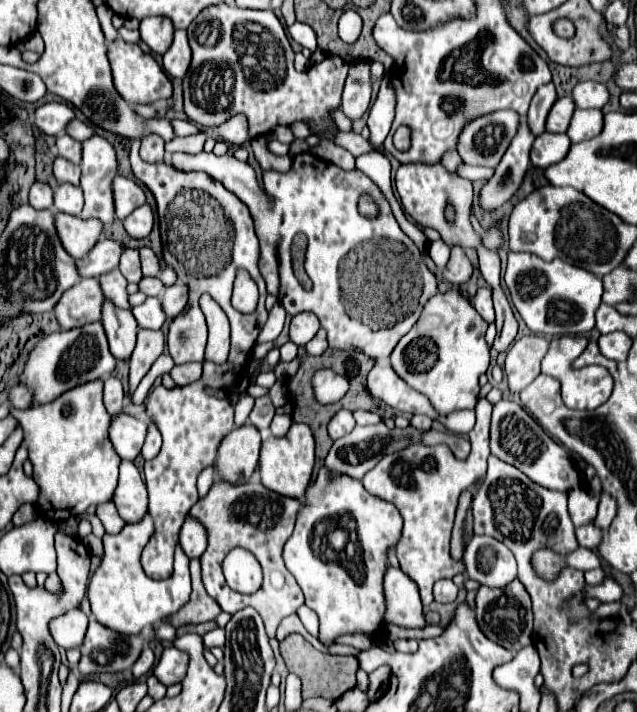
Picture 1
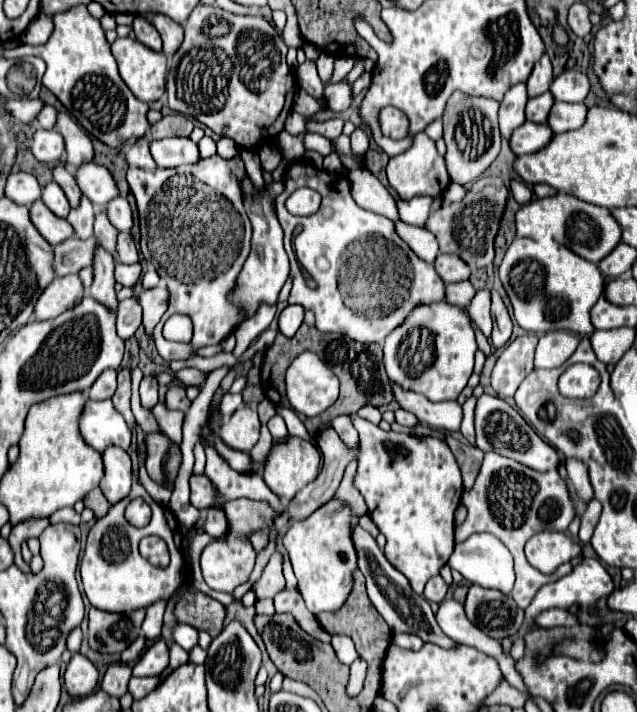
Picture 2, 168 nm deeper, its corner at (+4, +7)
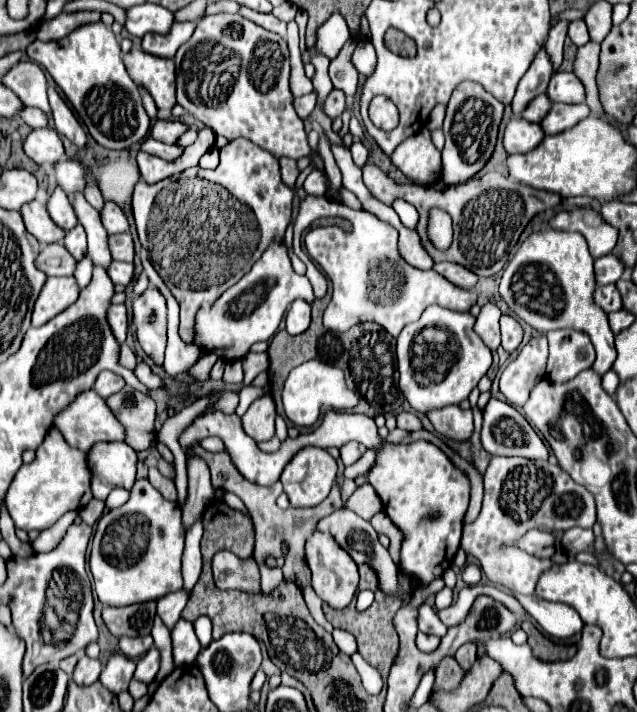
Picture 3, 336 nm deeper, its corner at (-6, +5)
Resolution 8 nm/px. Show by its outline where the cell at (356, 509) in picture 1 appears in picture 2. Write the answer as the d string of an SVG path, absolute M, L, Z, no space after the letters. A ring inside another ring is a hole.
M330 500L306 520L292 522L282 538L298 578L298 590L312 614L340 609L352 590L352 572L356 570L356 554L354 546L350 544L352 522L354 518L350 516L350 510L342 506L342 502Z

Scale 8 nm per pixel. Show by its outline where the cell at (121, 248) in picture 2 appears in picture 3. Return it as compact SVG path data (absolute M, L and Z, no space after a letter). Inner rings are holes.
M130 232L110 236L108 244L110 244L110 252L112 252L114 260L134 262L134 240L132 240Z

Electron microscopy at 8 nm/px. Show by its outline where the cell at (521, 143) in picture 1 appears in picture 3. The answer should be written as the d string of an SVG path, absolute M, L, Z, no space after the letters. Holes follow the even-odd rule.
M542 48L518 84L516 96L512 100L514 118L520 118L520 112L524 112L524 106L528 106L528 100L534 100L538 94L546 92L550 76L552 76L552 66L550 66L550 60Z

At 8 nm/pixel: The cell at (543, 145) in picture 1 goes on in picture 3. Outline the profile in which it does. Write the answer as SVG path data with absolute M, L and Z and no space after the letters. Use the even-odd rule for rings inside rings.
M512 118L504 132L504 148L508 154L524 154L534 150L544 138L546 132L538 124Z

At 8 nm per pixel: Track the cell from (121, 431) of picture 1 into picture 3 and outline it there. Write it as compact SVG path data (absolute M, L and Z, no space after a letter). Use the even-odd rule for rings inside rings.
M94 390L82 392L66 410L62 410L54 418L54 424L60 428L60 432L64 434L70 446L76 446L84 452L88 452L92 444L98 444L98 442L122 442L124 440L124 426L120 426L120 420L112 416L112 410L108 408L106 400L100 398Z

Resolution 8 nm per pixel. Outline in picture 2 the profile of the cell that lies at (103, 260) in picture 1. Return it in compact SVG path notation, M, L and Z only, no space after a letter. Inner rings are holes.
M68 238L54 246L54 260L52 270L56 276L66 274L78 274L84 266L92 266L92 254L94 254L94 238L90 240L76 240Z

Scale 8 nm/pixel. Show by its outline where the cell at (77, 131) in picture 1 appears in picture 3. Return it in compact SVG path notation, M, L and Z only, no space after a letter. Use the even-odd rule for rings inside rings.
M24 108L18 118L22 118L30 128L46 128L48 126L48 114L40 112L40 108Z

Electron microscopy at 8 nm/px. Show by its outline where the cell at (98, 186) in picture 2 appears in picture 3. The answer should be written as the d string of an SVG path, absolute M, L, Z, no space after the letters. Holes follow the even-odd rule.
M60 160L56 164L56 182L64 188L68 196L74 192L84 190L84 172L90 172L82 164L76 164L74 160Z

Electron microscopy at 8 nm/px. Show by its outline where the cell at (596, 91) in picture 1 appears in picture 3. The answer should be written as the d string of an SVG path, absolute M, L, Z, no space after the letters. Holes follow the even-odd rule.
M554 72L546 94L552 102L580 104L586 100L586 88L574 72Z

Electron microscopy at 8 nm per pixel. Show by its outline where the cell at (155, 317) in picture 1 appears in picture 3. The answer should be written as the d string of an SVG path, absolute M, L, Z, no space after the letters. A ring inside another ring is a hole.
M112 304L108 308L108 322L116 336L116 340L122 344L128 334L128 310L124 304Z

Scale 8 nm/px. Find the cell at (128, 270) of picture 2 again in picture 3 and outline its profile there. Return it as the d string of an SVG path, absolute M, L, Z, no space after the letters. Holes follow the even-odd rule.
M112 262L108 268L108 276L114 284L122 284L128 286L134 278L134 264L126 264L126 262Z

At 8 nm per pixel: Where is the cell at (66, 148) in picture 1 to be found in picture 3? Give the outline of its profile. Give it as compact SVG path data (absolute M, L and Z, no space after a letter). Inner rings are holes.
M52 128L32 130L24 140L24 152L36 164L56 164L66 158L60 134Z

